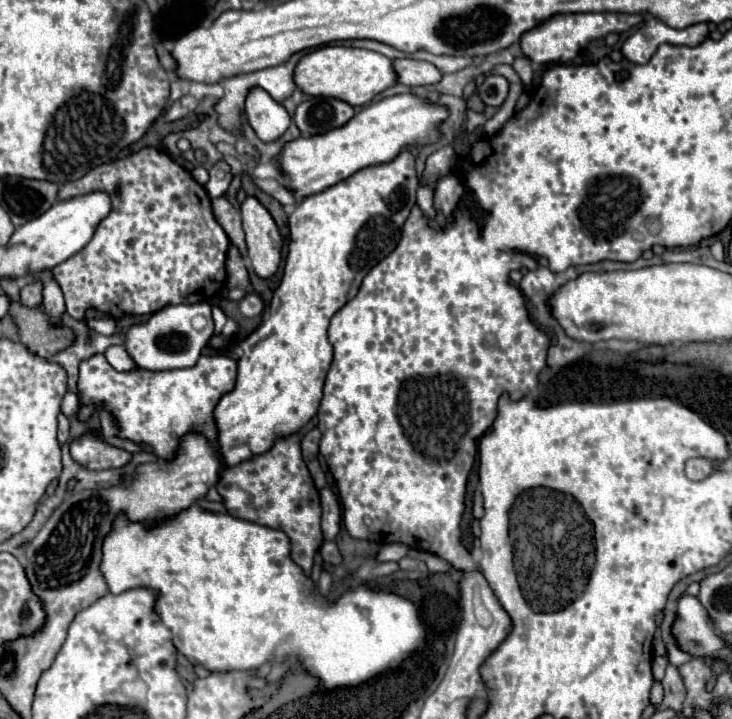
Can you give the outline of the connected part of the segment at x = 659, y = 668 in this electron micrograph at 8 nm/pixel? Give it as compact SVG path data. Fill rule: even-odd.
M668 654L656 657L652 661L652 672L655 681L661 681L669 664Z

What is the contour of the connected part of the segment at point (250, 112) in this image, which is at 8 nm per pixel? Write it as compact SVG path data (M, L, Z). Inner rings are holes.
M258 86L250 88L244 102L244 110L250 126L264 142L272 142L280 138L290 126L290 116L286 108Z

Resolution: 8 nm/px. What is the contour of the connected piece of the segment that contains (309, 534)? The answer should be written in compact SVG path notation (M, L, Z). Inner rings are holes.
M298 434L278 438L274 446L264 454L258 454L236 466L224 466L220 470L216 490L222 496L222 502L230 516L286 532L286 536L290 538L292 562L302 568L304 576L312 574L314 556L324 542L320 530L320 496L302 460Z

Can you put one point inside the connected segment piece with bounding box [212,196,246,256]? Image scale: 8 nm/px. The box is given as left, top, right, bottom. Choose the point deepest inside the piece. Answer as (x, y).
(229, 219)

